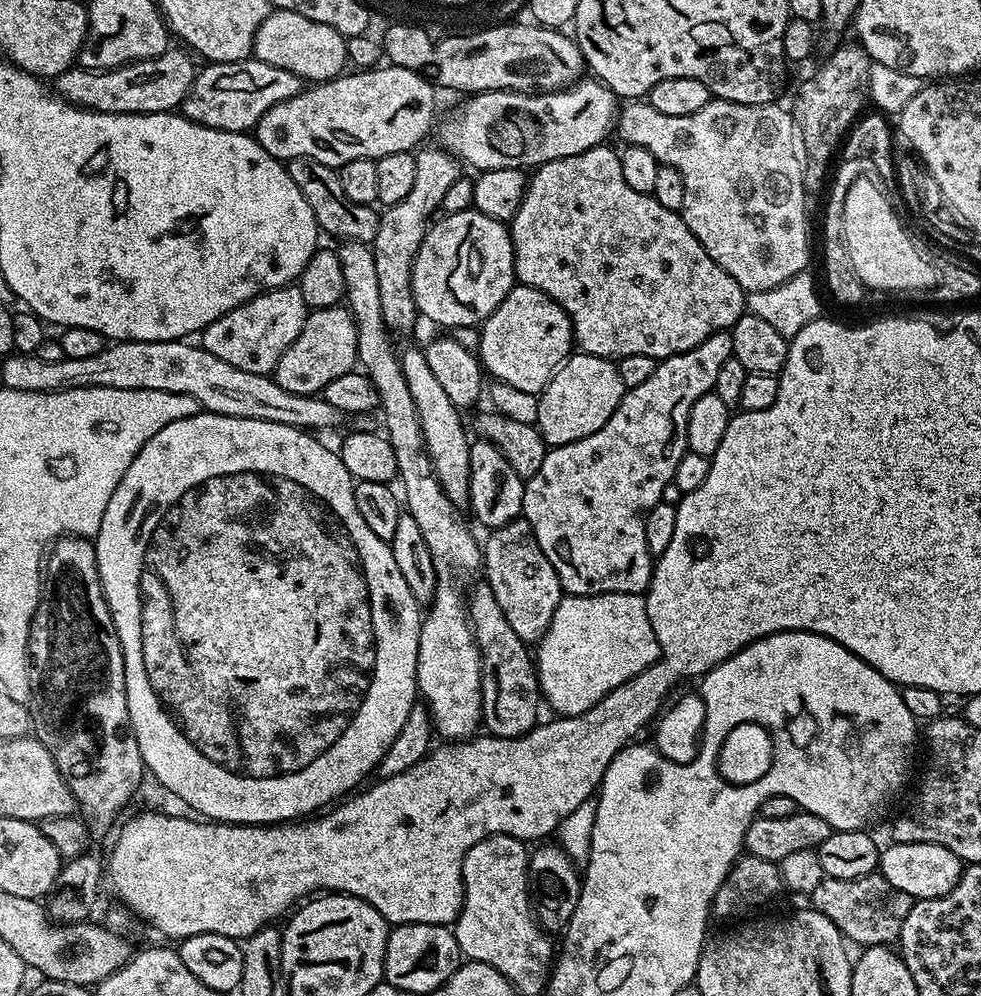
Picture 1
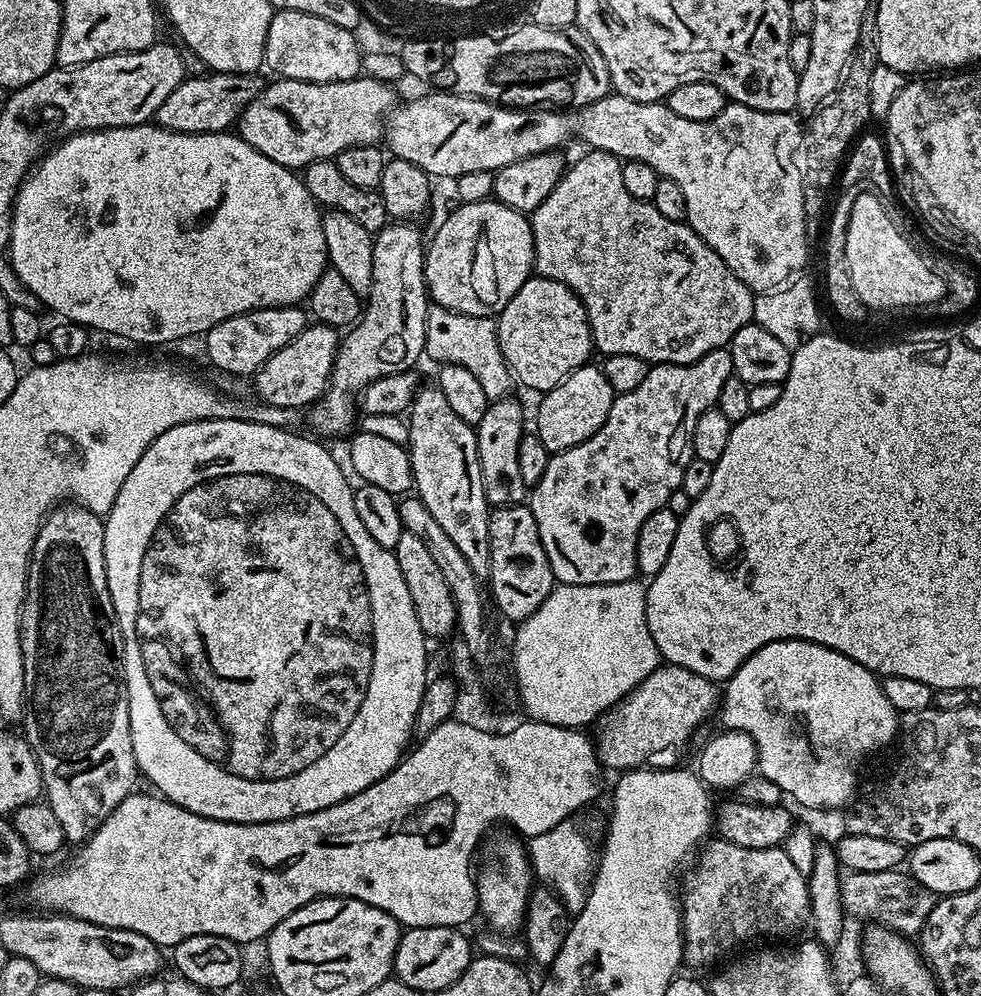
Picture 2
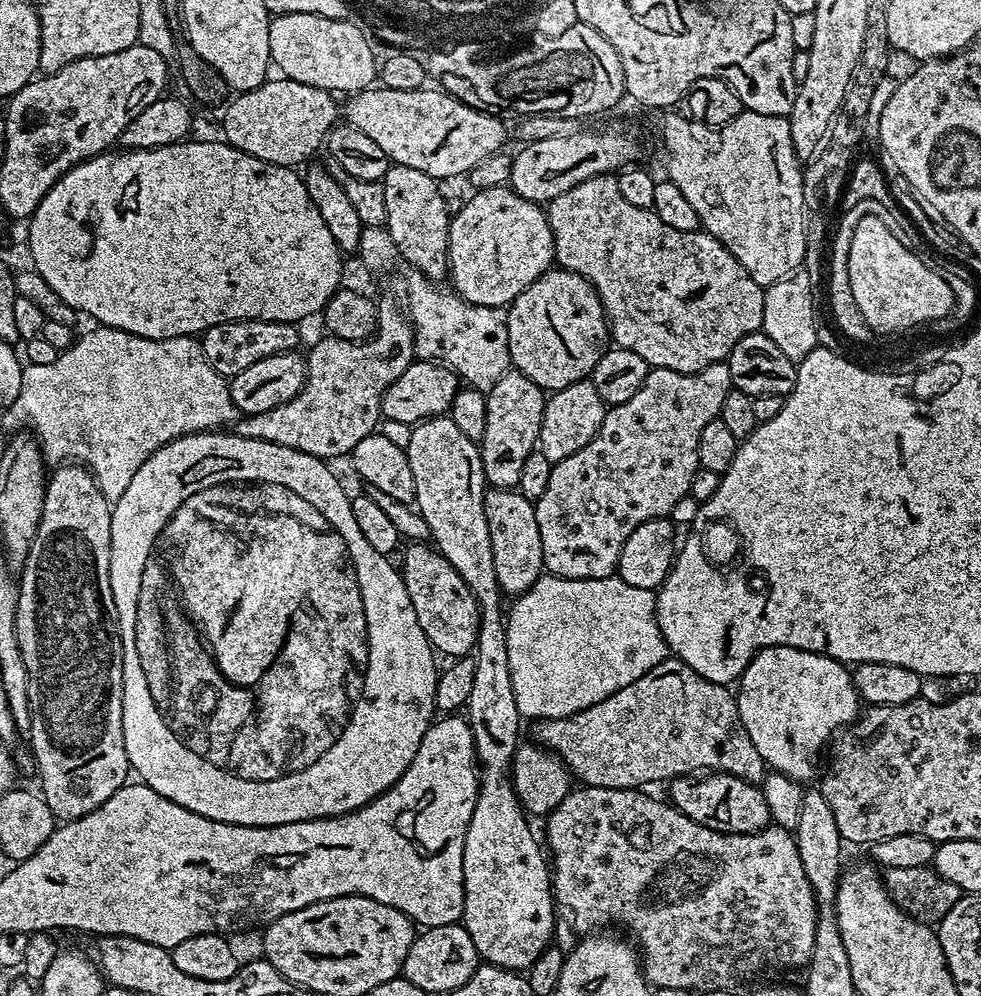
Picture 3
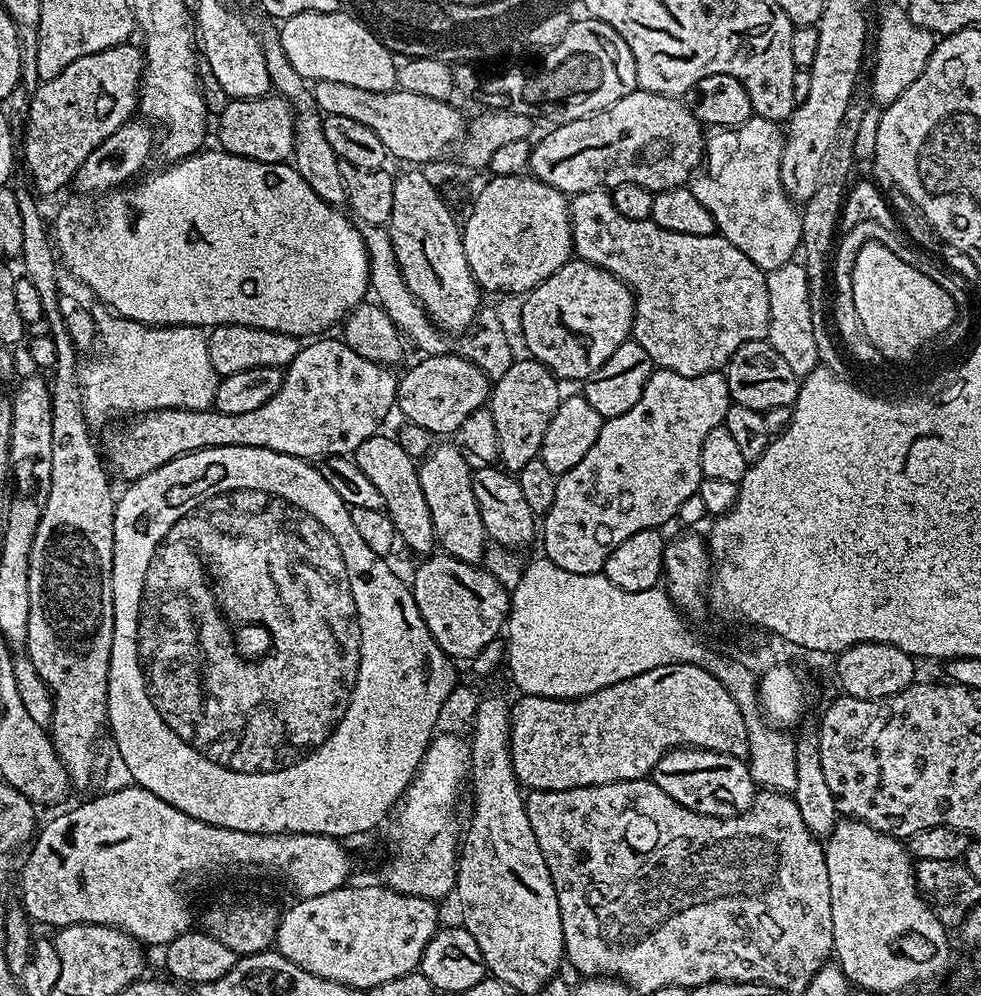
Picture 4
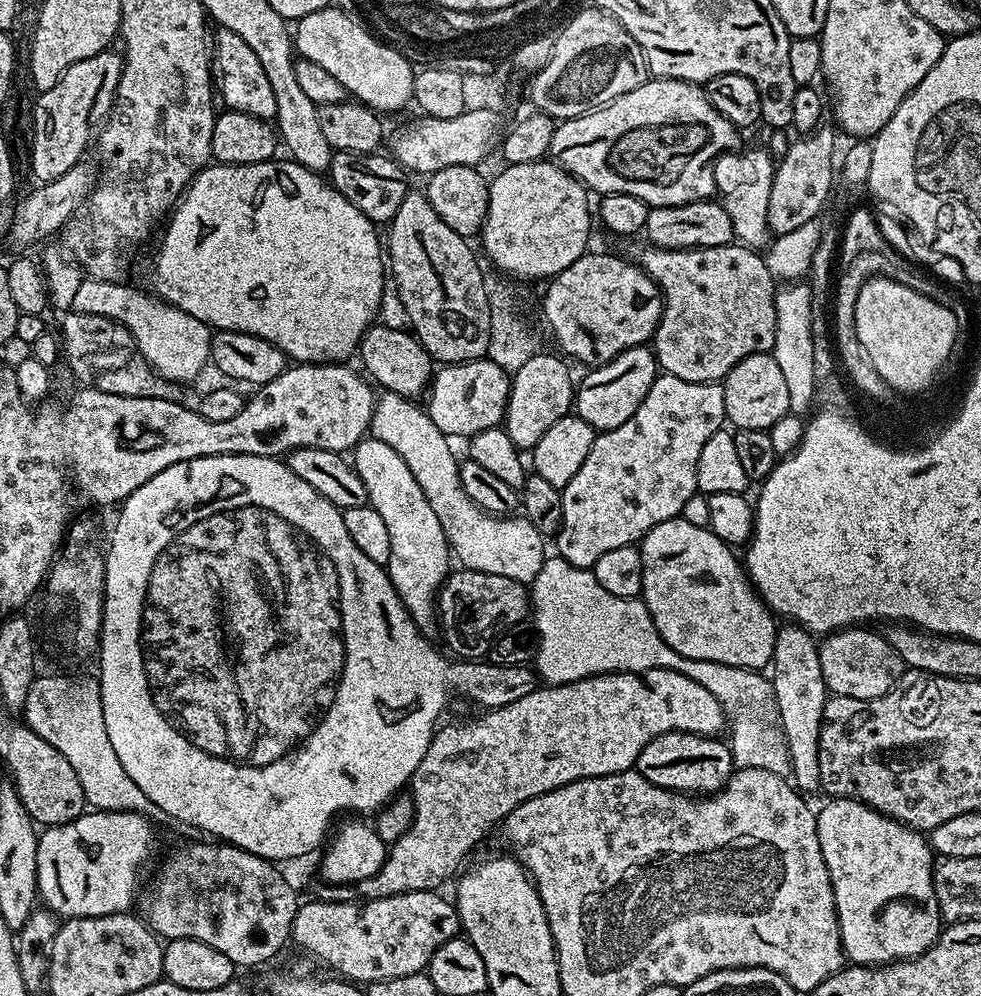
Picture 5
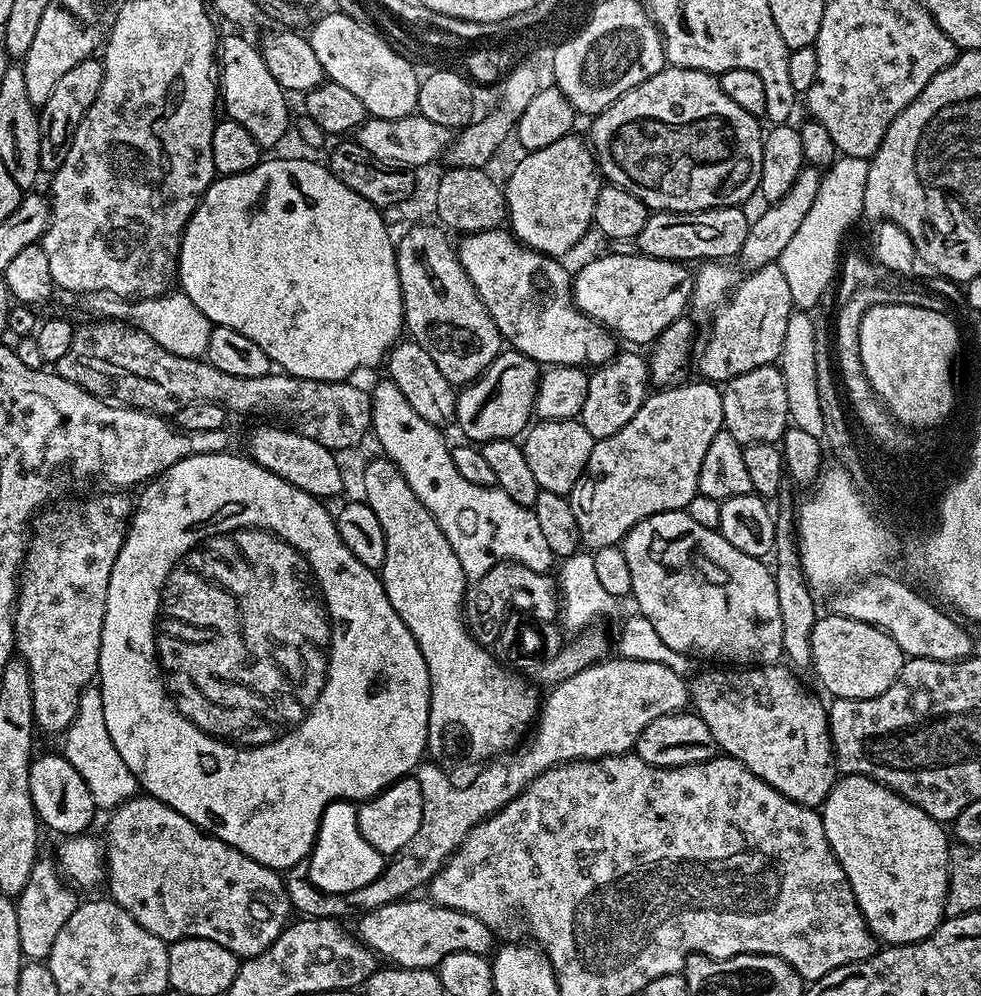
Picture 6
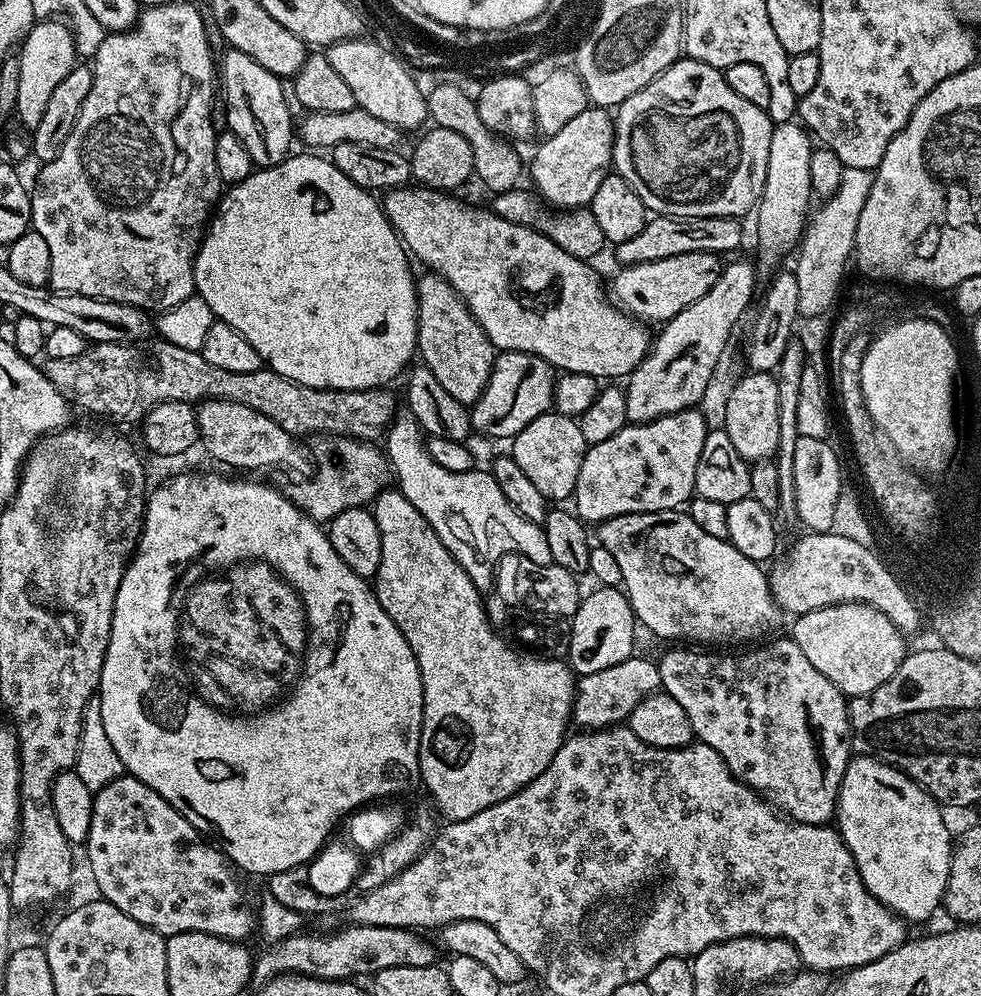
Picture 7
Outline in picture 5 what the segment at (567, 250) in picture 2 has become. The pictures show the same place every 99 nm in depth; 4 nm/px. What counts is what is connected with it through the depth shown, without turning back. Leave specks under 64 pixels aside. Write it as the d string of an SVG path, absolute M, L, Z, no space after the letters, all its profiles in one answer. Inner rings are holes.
M739 242L717 248L670 250L648 246L645 249L638 257L638 263L659 286L660 294L664 297L664 309L654 337L654 351L657 365L667 375L682 378L686 382L720 382L733 366L742 362L742 358L755 352L772 351L776 333L774 302L778 284L759 251Z

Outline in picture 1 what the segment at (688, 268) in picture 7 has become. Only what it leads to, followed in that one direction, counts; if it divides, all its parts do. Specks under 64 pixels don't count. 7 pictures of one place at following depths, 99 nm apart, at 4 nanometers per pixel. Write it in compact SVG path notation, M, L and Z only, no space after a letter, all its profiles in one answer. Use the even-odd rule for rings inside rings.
M517 283L502 298L498 310L490 314L479 329L480 344L478 355L481 365L493 381L508 383L517 387L518 390L539 394L544 391L544 387L550 382L550 378L555 374L557 368L568 359L574 348L574 337L572 334L572 323L564 308L558 302L554 302L542 290L538 290L529 284Z

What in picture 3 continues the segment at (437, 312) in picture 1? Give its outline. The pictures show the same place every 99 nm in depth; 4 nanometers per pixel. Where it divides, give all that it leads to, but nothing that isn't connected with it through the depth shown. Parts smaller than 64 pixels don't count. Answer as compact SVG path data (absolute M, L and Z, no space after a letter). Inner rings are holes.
M503 186L490 189L482 189L473 191L473 196L461 206L455 209L454 215L448 222L448 271L450 273L451 287L457 296L460 296L466 303L476 303L478 306L492 306L503 308L512 303L518 294L522 294L522 290L526 290L526 286L530 286L538 279L543 272L547 272L553 267L556 255L554 254L554 234L550 230L550 222L548 221L548 213L539 204L522 198L510 186Z

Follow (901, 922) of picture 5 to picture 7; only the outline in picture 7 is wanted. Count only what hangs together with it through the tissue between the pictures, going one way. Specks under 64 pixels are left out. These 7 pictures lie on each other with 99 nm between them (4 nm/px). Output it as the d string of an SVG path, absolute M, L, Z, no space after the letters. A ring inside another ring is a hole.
M871 754L853 755L846 774L842 774L835 827L858 866L866 890L905 922L928 920L941 907L954 843L944 812L921 784Z

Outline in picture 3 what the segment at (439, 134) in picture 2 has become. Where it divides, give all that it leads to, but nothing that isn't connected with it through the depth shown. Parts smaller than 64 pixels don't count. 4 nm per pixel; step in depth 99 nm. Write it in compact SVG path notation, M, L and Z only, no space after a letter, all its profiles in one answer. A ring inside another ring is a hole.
M383 86L364 88L361 92L351 93L348 100L343 101L342 116L349 124L353 124L362 134L366 134L375 142L392 164L410 166L414 170L422 170L422 174L430 174L438 182L445 182L451 176L463 177L471 169L482 162L484 158L499 153L504 144L504 124L499 115L479 107L471 108L460 100L455 100L455 95L447 91L435 92L430 86L416 89L394 90Z

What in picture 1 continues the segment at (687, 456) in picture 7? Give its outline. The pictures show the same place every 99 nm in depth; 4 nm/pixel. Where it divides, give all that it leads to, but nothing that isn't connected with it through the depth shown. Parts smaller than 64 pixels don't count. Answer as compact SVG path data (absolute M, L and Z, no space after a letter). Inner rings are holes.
M731 331L715 332L710 338L706 338L706 342L694 346L694 350L686 350L677 356L667 356L666 359L657 363L654 374L650 374L650 378L646 378L646 382L642 382L642 386L634 386L625 391L614 414L610 414L610 418L606 422L606 426L602 426L602 430L598 430L578 442L549 447L546 458L542 458L542 467L538 469L538 474L525 480L523 519L530 522L530 526L534 530L534 538L538 538L538 546L542 546L542 554L546 554L546 558L550 558L550 566L554 566L560 579L560 587L567 595L597 596L607 592L617 592L618 594L638 596L647 593L648 583L654 575L654 557L646 546L646 522L644 519L649 510L655 504L660 503L662 490L665 489L667 483L672 482L674 474L678 470L678 462L682 462L685 452L688 451L686 422L690 418L690 409L694 406L694 402L698 402L698 398L702 398L706 393L715 389L722 366L726 366L726 362L731 359L733 359Z

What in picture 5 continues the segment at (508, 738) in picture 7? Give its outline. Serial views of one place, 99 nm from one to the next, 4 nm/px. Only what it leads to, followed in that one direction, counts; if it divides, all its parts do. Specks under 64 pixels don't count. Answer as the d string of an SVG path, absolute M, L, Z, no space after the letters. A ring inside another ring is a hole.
M375 438L361 440L351 449L350 463L362 486L366 486L368 507L378 510L382 522L386 522L386 530L390 530L390 558L386 567L398 598L402 598L415 624L435 625L440 589L450 575L450 549L438 514L434 514L430 502L426 502L426 494L422 494L422 486L418 486L414 474L410 474L410 466L406 466L386 442Z

